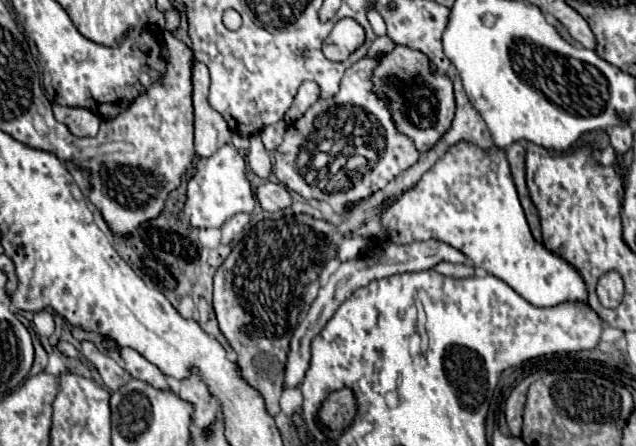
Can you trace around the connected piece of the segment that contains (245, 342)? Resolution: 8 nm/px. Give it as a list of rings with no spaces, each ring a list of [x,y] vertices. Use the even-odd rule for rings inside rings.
[[[451,66],[447,70],[447,76],[455,84],[455,100],[457,100],[457,114],[453,120],[451,130],[429,150],[423,152],[413,168],[409,172],[401,172],[401,176],[393,178],[381,192],[375,192],[369,200],[361,200],[361,204],[353,206],[348,212],[347,219],[339,226],[313,220],[311,216],[299,214],[287,214],[281,220],[263,220],[255,224],[241,242],[233,248],[229,258],[219,266],[215,274],[215,292],[213,292],[213,306],[219,320],[219,328],[229,340],[231,348],[237,352],[239,368],[243,378],[257,388],[267,404],[269,414],[279,414],[279,398],[283,392],[283,372],[287,366],[287,352],[289,352],[289,340],[293,336],[293,328],[299,324],[301,314],[309,310],[309,306],[303,302],[303,290],[301,290],[301,274],[309,270],[311,266],[321,266],[323,260],[337,258],[337,248],[344,236],[363,238],[387,238],[387,230],[381,222],[381,212],[391,206],[399,196],[411,188],[417,186],[421,176],[455,144],[461,140],[473,142],[483,152],[489,152],[493,146],[493,140],[489,136],[489,130],[485,128],[485,122],[481,120],[479,112],[469,102],[461,76]]]

